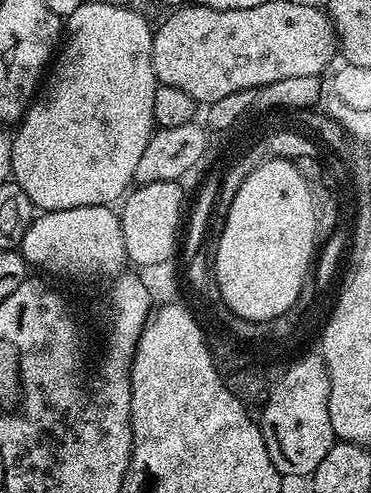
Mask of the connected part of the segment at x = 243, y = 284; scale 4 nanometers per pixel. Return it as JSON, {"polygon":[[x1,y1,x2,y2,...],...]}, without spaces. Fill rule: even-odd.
{"polygon":[[274,157,272,161,261,163,254,169,245,179,245,183,241,183,241,191,237,191,237,195,233,199,229,212,231,213,231,221,225,223,224,229,221,231,219,240,223,243,223,250,219,252,216,268,216,285,219,288,219,296,222,304,229,308,230,312,236,317,243,317,246,320,261,321,269,320,274,317,282,317,283,314,290,314,298,303,299,296,303,293,303,284,307,281,307,268,311,265,311,256,315,253,317,247,316,240,316,222,314,217,314,199,312,197,312,186,304,177,302,171,299,170,298,164,294,160,286,157]]}

